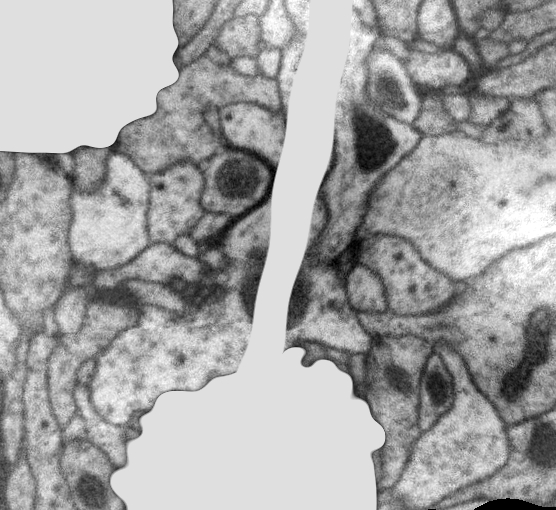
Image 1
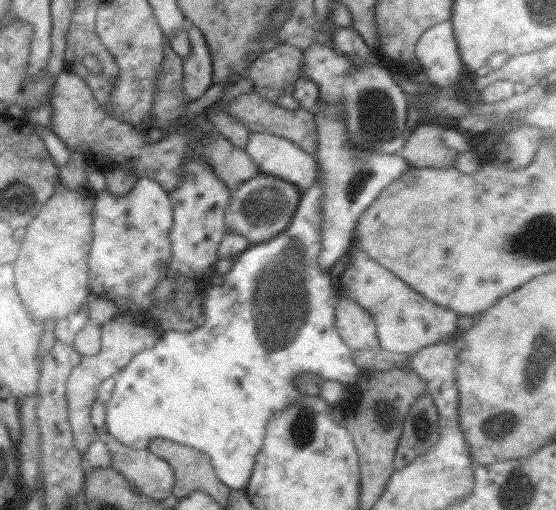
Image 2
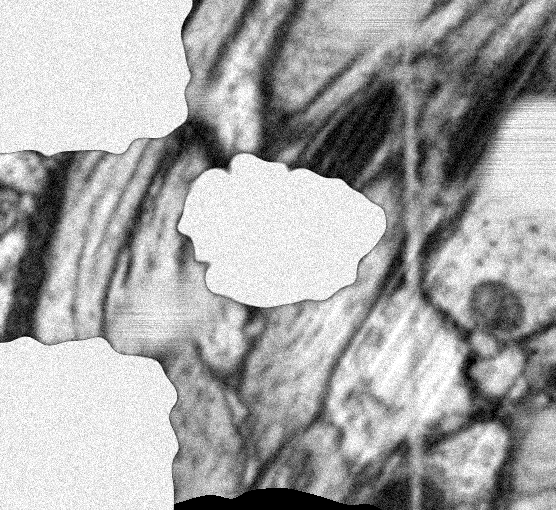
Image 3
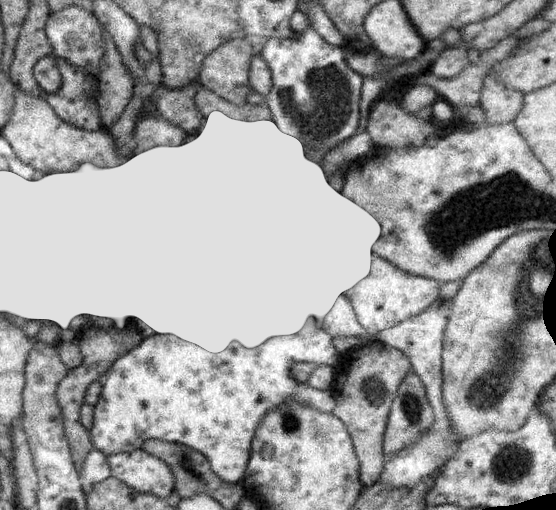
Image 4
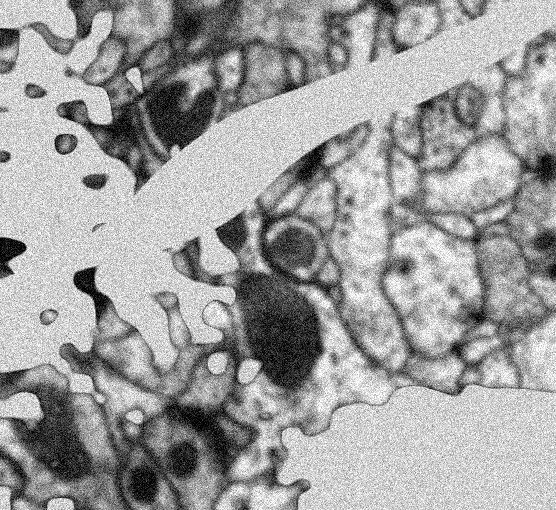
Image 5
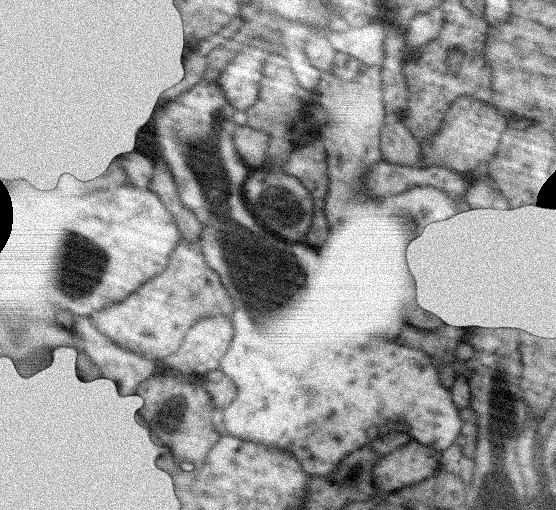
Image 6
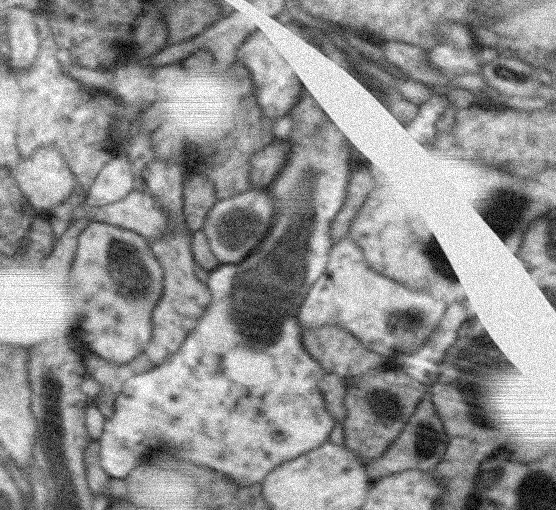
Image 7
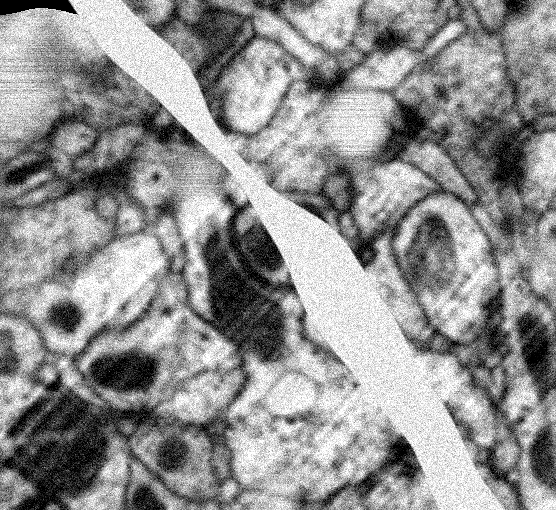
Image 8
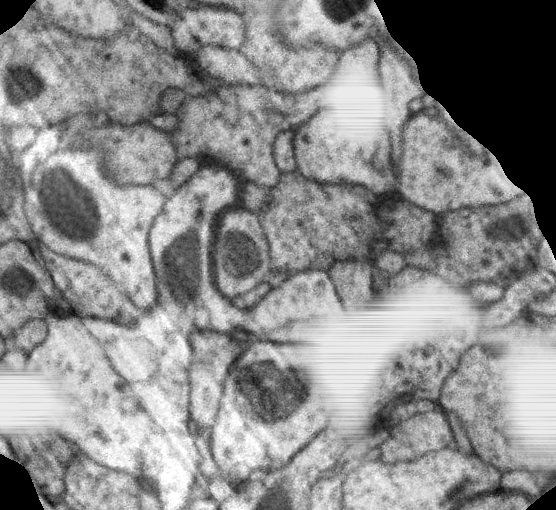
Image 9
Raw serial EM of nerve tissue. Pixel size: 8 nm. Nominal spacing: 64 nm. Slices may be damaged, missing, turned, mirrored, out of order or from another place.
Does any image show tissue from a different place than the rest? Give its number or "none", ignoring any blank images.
3

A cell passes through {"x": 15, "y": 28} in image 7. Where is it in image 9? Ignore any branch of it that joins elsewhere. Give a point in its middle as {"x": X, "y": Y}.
{"x": 526, "y": 283}

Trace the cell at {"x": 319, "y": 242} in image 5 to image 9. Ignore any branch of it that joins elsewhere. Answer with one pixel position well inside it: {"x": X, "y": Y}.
{"x": 239, "y": 254}

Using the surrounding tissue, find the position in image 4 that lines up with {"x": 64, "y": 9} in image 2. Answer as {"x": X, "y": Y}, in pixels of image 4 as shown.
{"x": 9, "y": 23}

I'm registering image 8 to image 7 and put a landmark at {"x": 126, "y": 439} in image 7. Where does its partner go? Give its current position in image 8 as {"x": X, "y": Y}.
{"x": 471, "y": 413}

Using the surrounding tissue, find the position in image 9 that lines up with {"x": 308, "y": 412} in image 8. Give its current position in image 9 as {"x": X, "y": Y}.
{"x": 127, "y": 383}

